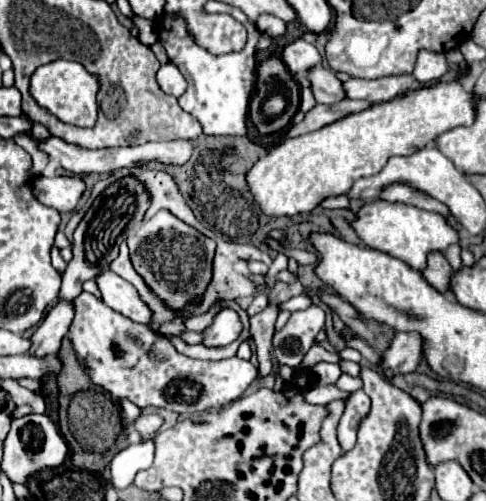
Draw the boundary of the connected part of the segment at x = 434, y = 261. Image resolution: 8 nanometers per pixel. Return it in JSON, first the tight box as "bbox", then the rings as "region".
{"bbox":[423,253,451,295],"region":[[[431,253],[429,261],[427,261],[427,269],[423,271],[423,277],[429,281],[429,285],[433,285],[437,291],[449,295],[451,293],[451,287],[449,287],[449,281],[451,281],[451,265],[447,263],[445,255],[441,253]]]}

